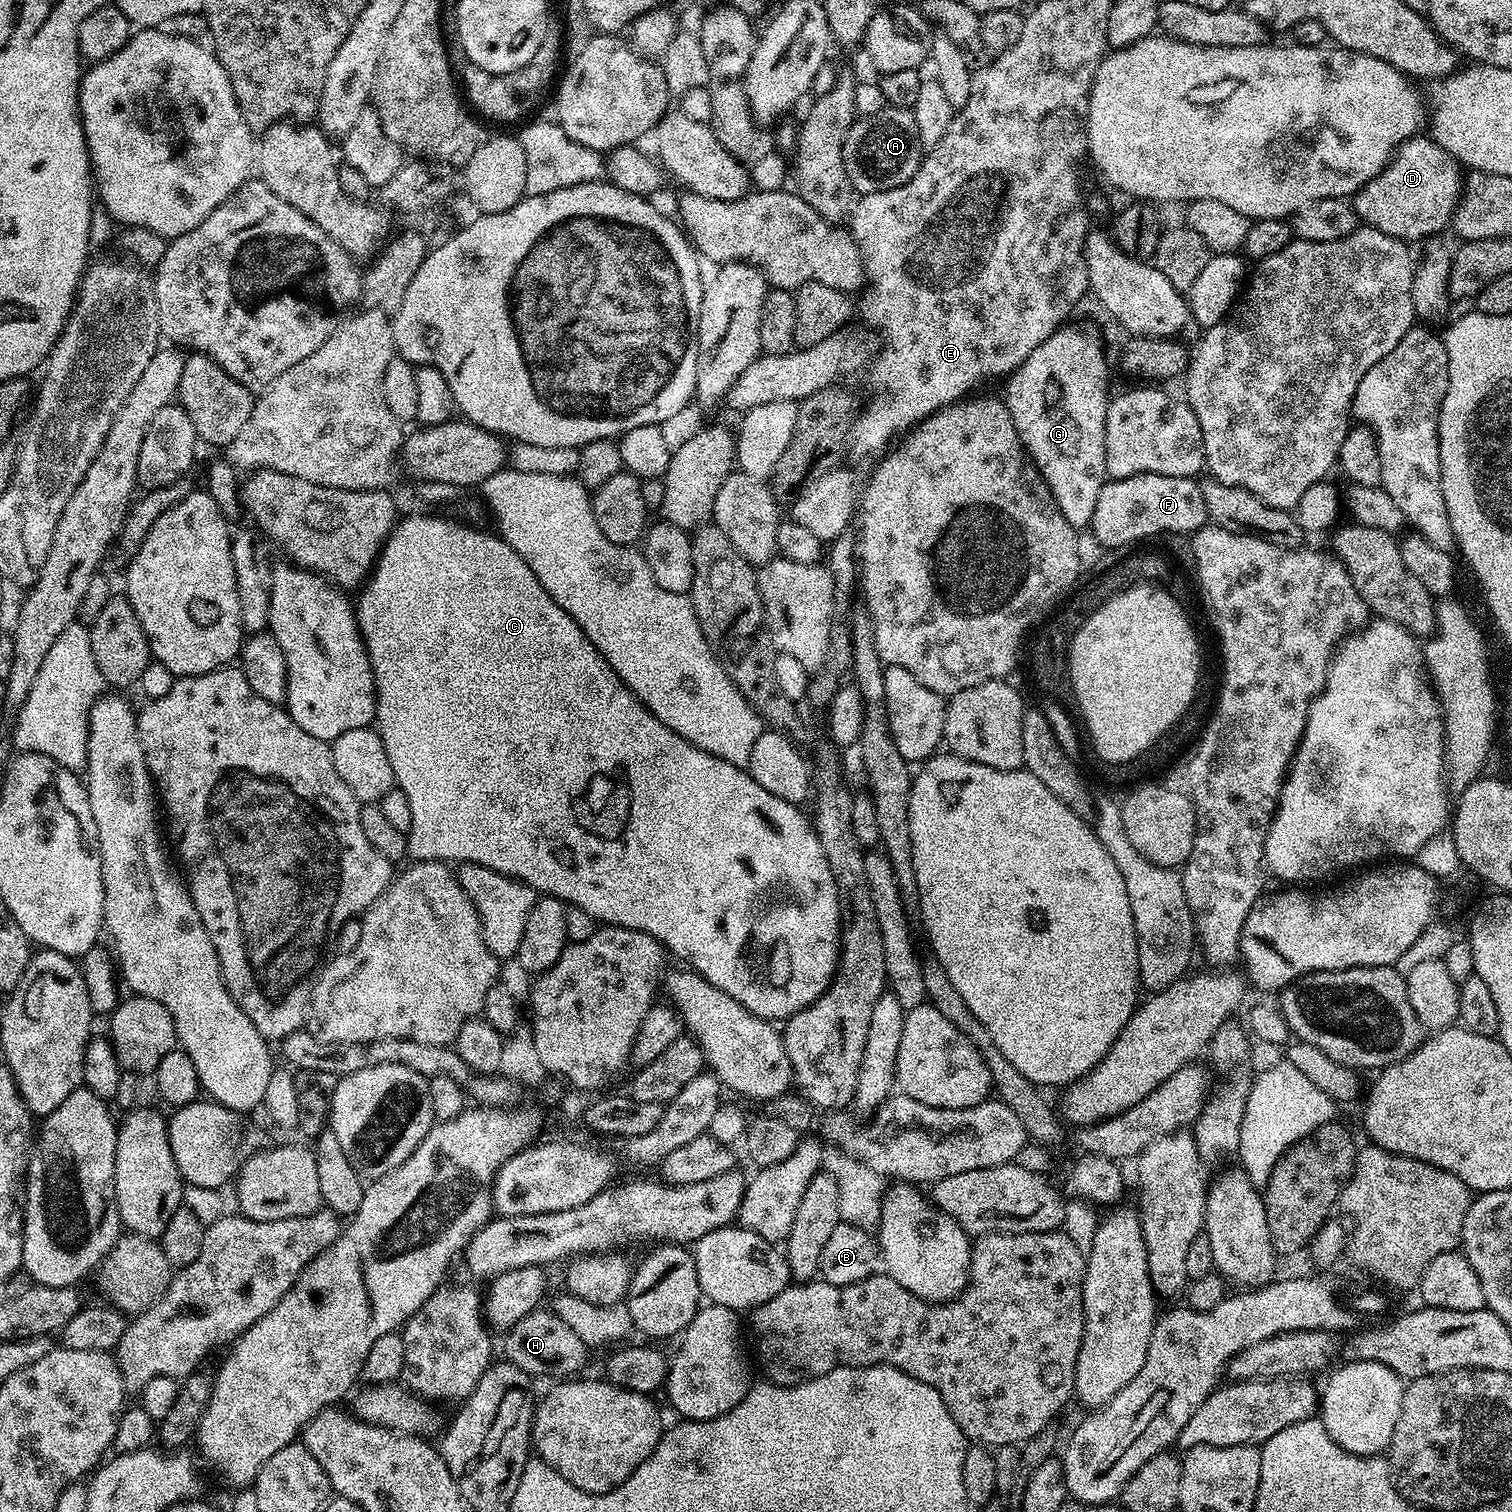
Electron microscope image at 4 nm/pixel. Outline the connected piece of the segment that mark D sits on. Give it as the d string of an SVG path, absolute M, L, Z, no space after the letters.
M1409 135L1399 141L1398 147L1391 153L1390 159L1372 180L1366 181L1356 188L1351 197L1350 205L1356 212L1357 221L1363 222L1369 228L1382 230L1382 234L1390 234L1396 240L1413 242L1419 236L1428 236L1432 228L1440 232L1447 229L1450 224L1451 212L1455 207L1458 195L1462 186L1460 177L1458 178L1457 161L1448 155L1442 146L1438 146L1436 141L1427 135Z

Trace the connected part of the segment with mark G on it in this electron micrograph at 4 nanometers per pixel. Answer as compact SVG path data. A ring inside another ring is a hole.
M1068 327L1057 328L1056 333L1042 341L1034 354L1030 354L1030 358L1026 358L1026 362L1022 362L1022 366L1018 366L1007 377L1008 385L1004 388L1002 399L1008 405L1010 418L1014 418L1014 426L1027 455L1040 471L1040 477L1047 482L1062 514L1066 514L1066 522L1082 530L1091 523L1096 495L1106 483L1104 427L1110 391L1108 392L1108 364L1104 361L1104 348L1100 345L1099 338L1092 332Z

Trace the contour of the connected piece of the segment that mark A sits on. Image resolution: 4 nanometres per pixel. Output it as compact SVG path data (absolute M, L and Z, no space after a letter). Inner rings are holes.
M886 107L878 114L860 118L848 129L844 139L846 174L857 193L881 192L902 186L920 169L922 143L912 111Z

